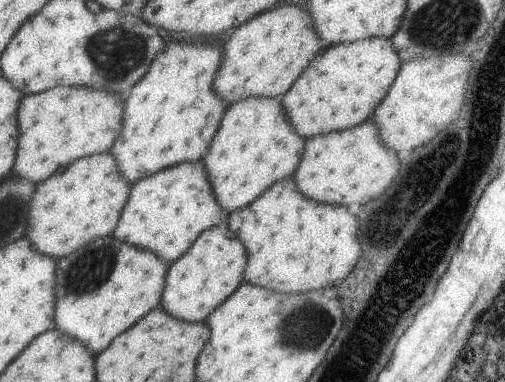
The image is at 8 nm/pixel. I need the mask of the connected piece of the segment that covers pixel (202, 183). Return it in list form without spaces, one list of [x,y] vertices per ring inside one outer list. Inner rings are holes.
[[[184,162],[155,172],[132,184],[111,235],[133,248],[147,250],[167,264],[173,263],[203,230],[223,225],[225,214],[211,194],[203,164]]]

